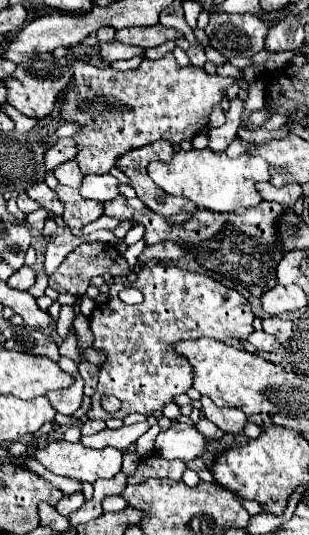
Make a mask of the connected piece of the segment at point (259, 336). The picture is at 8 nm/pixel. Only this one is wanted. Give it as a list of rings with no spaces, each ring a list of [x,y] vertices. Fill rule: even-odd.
[[[262,330],[252,332],[252,334],[248,336],[248,342],[250,342],[256,350],[262,350],[262,352],[274,352],[274,350],[280,348],[280,342],[278,342],[274,336],[270,336],[270,334],[262,332]]]

